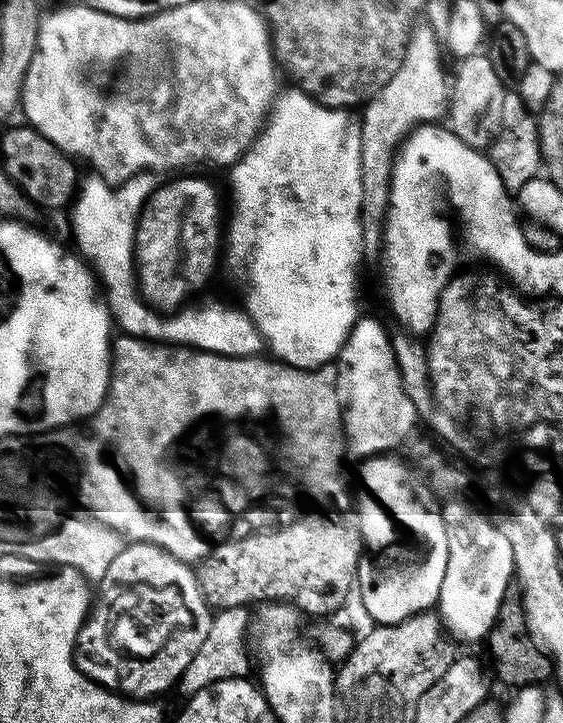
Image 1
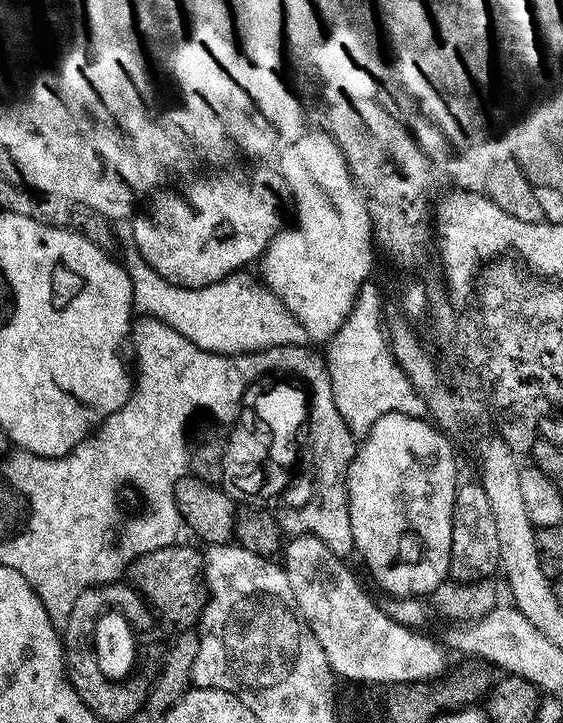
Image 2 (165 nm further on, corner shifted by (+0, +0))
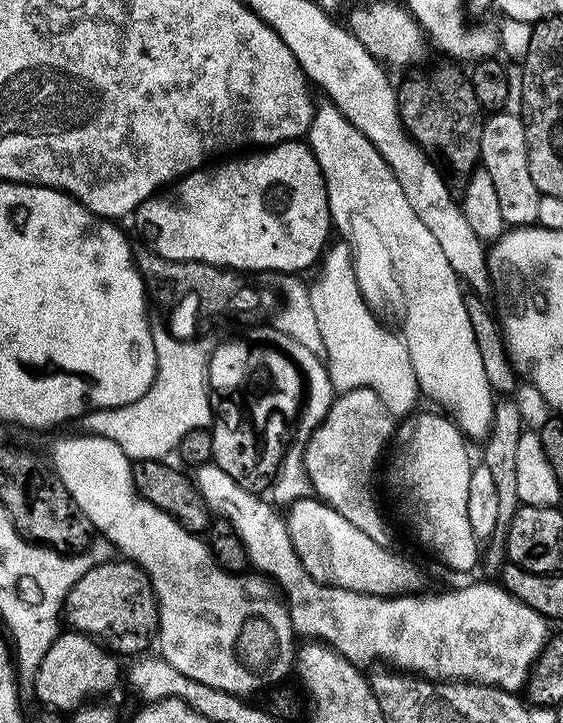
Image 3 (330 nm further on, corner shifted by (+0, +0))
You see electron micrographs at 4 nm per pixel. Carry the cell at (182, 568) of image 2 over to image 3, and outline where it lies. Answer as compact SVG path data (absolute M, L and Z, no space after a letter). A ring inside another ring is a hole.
M126 558L117 559L118 562L97 563L74 584L65 600L65 623L73 630L91 635L96 638L104 638L107 645L119 655L134 654L138 656L148 648L148 643L153 643L160 626L160 607L156 604L156 592L152 583L144 573L140 565Z

